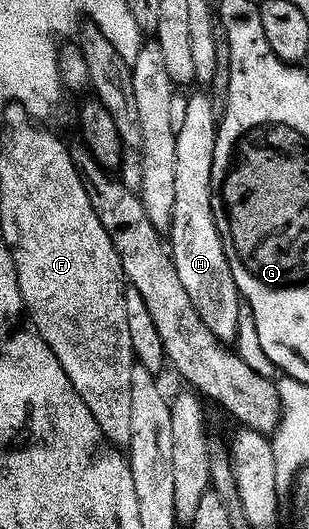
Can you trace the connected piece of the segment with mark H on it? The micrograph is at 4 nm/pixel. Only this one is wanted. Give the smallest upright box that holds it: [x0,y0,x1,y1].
[170,92,242,344]

